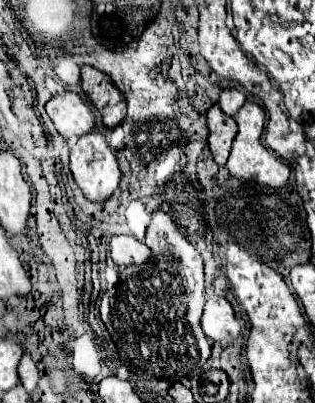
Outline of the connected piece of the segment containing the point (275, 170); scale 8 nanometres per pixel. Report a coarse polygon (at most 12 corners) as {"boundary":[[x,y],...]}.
{"boundary":[[246,101],[226,163],[234,177],[284,187],[290,167],[260,141],[266,113]]}

